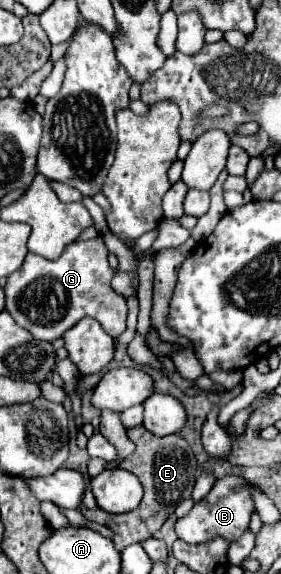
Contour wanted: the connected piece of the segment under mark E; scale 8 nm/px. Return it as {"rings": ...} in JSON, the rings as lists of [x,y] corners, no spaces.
{"rings":[[[142,424],[135,429],[129,429],[129,437],[137,445],[137,449],[133,455],[129,455],[125,461],[121,461],[119,467],[137,475],[137,479],[143,483],[145,495],[141,499],[141,505],[125,515],[111,515],[101,509],[89,511],[83,503],[79,506],[79,510],[87,519],[107,525],[115,533],[113,543],[117,549],[121,549],[121,545],[133,545],[133,543],[143,543],[145,539],[151,539],[155,535],[155,531],[161,529],[161,525],[165,523],[165,519],[169,517],[173,507],[177,507],[183,499],[191,497],[193,483],[195,483],[195,471],[197,471],[197,461],[191,451],[191,445],[183,437],[179,437],[179,435],[157,437],[157,435],[149,433]]]}

